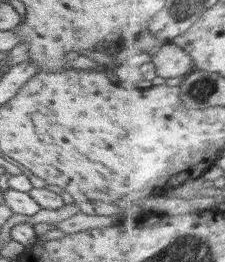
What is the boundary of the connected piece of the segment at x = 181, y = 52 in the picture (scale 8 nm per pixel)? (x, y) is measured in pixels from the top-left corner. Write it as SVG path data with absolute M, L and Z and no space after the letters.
M173 41L152 51L152 55L160 81L161 78L184 77L197 69L192 55Z

